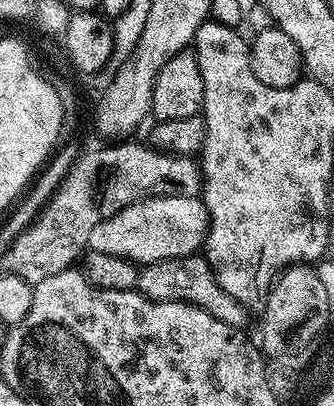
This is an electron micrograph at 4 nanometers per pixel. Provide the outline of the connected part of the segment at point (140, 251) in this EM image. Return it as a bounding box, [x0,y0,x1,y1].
[88,196,210,266]

